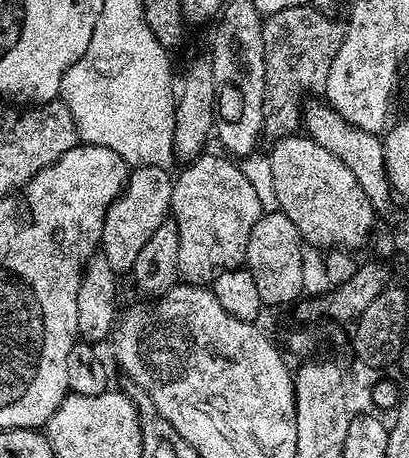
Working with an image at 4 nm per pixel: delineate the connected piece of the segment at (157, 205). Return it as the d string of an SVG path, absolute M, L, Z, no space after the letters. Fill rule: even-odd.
M140 165L138 167L132 168L129 173L129 180L123 187L122 193L119 194L119 198L116 199L110 207L107 209L107 214L105 215L105 227L103 228L103 239L101 242L101 256L105 259L109 259L109 263L117 271L127 271L134 270L135 264L137 263L137 255L141 255L141 247L145 247L145 243L149 243L149 235L153 235L153 231L157 231L157 227L161 227L161 223L170 214L171 211L171 186L173 184L172 174L167 174L168 170L161 165Z

